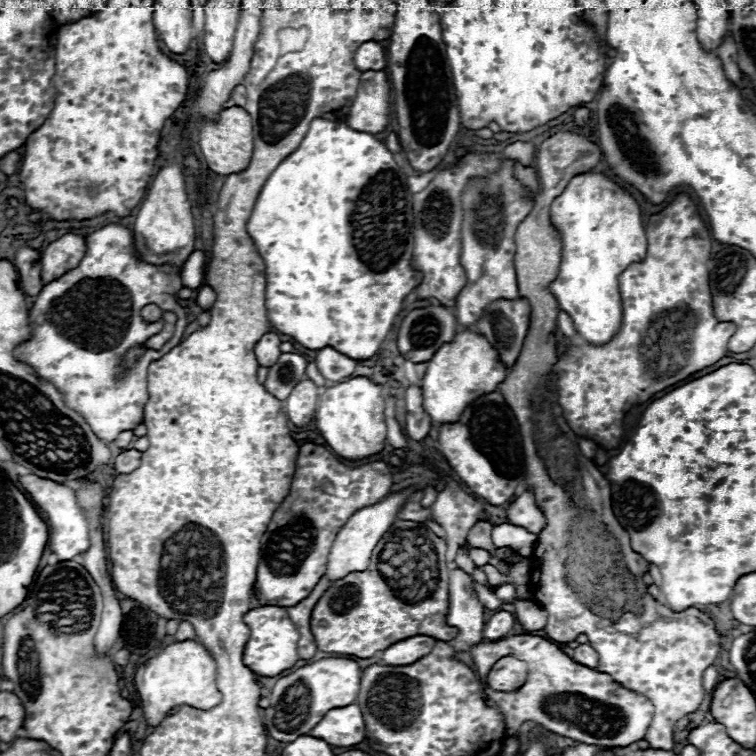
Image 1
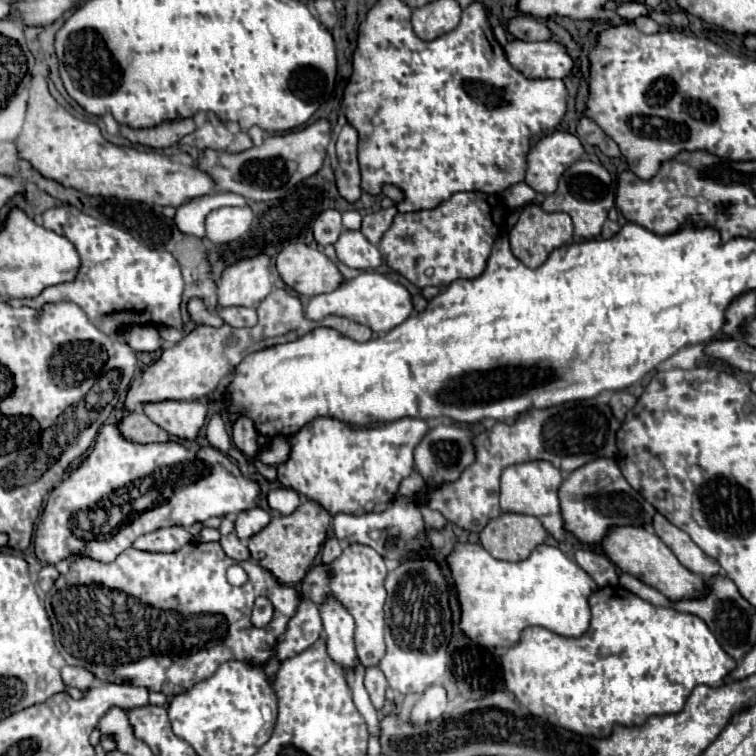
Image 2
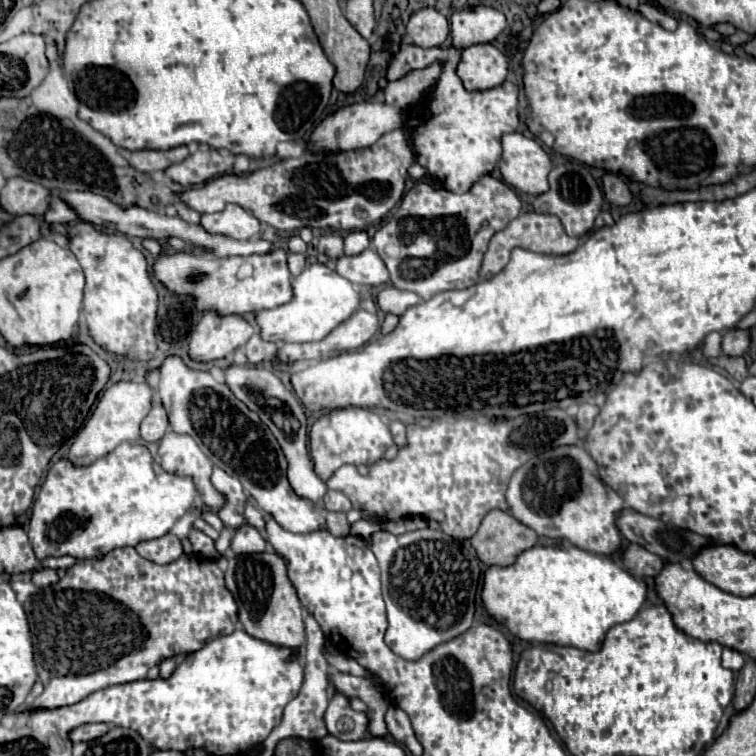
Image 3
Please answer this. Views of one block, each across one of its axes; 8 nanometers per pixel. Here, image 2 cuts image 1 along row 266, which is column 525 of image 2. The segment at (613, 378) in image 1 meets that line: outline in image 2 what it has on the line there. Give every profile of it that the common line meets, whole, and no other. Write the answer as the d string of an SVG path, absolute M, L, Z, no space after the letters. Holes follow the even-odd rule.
M604 586L592 592L592 596L588 598L588 604L592 606L592 620L590 620L590 628L586 634L582 634L580 638L566 638L560 636L556 632L550 632L548 628L542 626L528 626L522 630L520 634L520 642L512 648L508 648L502 654L502 672L504 672L504 682L506 688L516 696L516 700L526 706L534 716L540 716L548 722L552 722L554 726L572 730L576 734L582 736L594 736L594 738L606 738L612 732L614 724L624 724L624 726L632 726L632 724L642 724L646 718L654 716L654 714L674 714L680 712L684 708L686 698L690 696L690 692L694 690L696 684L712 684L712 686L722 686L728 672L732 672L732 668L736 668L736 662L722 650L722 646L718 644L716 636L710 632L710 628L706 626L706 622L702 618L696 618L694 614L686 614L686 612L676 612L672 608L662 608L662 606L654 606L646 600L642 600L640 596L624 590L622 586Z

